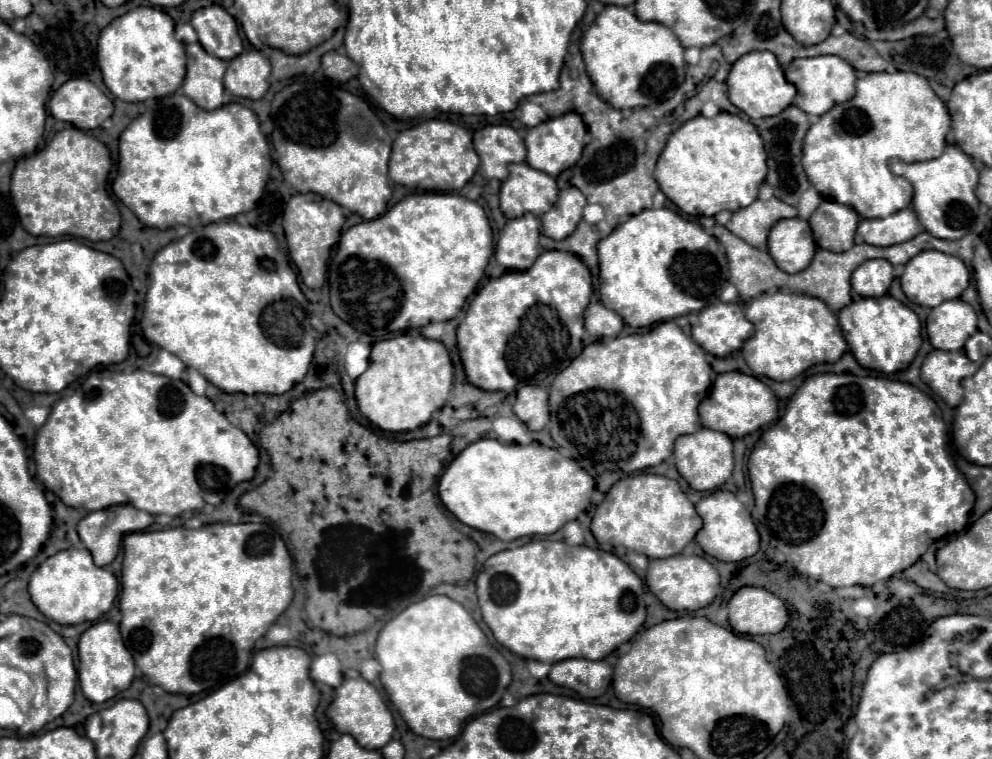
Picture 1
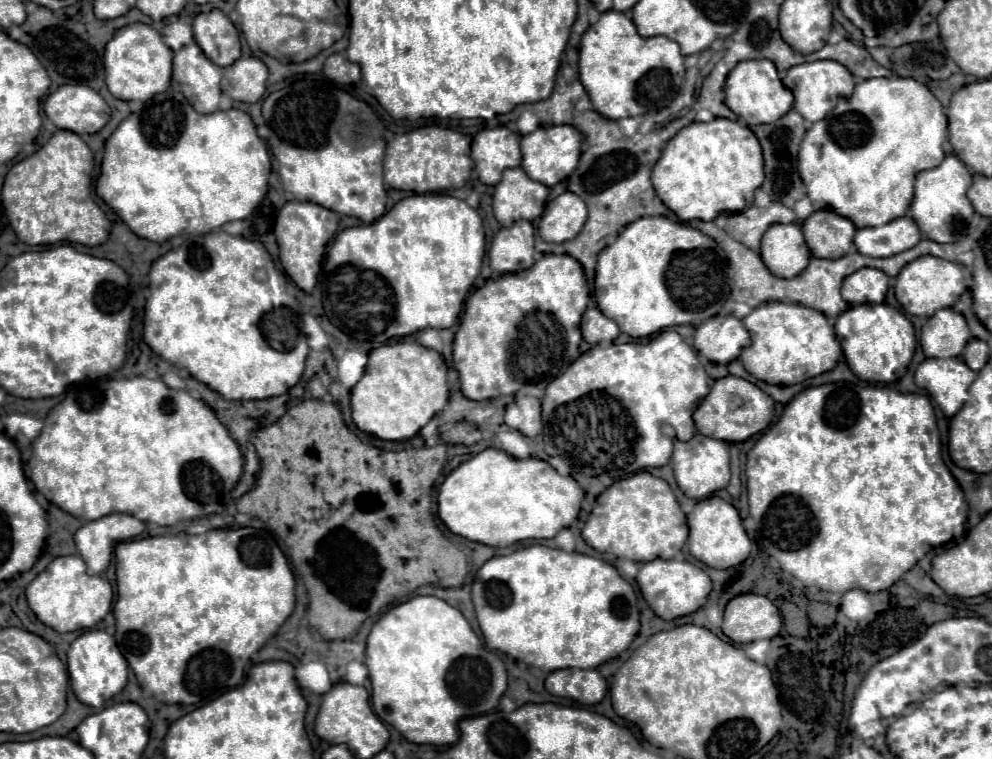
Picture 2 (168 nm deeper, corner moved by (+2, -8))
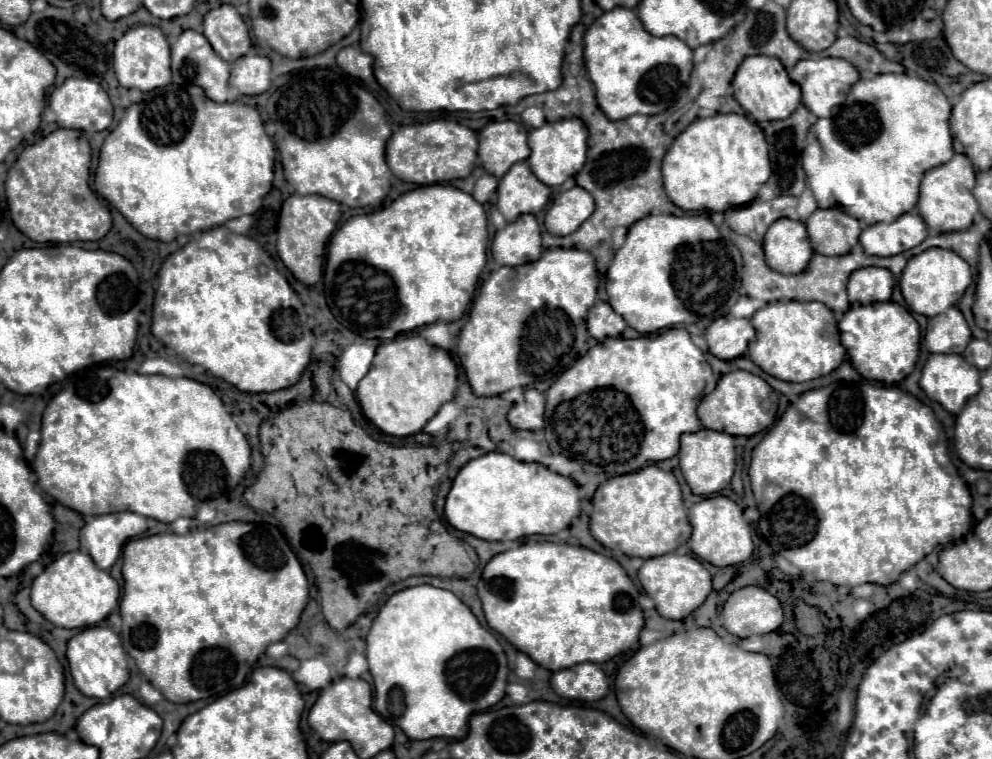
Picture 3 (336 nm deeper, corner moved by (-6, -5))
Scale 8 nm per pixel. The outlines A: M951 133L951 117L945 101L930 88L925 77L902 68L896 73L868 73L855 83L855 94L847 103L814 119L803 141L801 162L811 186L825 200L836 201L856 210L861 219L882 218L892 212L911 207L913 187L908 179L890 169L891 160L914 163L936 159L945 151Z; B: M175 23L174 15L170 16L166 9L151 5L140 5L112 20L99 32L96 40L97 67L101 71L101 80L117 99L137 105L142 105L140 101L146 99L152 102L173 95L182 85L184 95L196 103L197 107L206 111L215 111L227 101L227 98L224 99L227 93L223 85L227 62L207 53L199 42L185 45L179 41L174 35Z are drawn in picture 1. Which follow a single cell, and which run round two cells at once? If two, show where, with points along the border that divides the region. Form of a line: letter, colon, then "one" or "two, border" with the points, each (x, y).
A: one
B: two, border (185, 45), (185, 69), (187, 71), (183, 77), (182, 84)

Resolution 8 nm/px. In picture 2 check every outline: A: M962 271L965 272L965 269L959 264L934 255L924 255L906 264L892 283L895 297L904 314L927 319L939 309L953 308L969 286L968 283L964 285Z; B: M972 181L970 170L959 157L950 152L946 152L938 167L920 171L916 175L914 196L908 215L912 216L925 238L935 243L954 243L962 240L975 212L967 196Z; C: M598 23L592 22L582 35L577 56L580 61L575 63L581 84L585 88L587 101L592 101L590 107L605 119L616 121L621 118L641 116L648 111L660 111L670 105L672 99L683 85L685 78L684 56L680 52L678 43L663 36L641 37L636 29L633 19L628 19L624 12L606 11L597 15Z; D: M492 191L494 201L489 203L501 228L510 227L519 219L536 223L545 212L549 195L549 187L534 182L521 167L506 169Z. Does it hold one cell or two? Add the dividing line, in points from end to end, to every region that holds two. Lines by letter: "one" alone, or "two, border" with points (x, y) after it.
A: one
B: one
C: one
D: one

